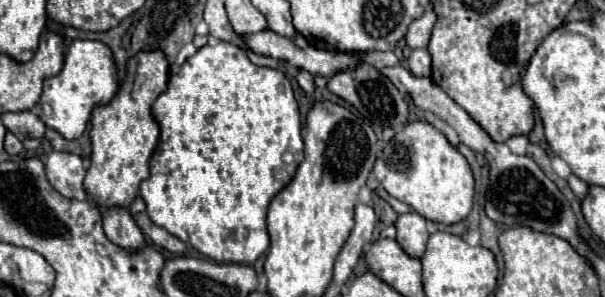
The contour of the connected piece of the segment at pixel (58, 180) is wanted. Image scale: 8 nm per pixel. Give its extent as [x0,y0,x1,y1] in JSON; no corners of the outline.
[46,152,88,200]

